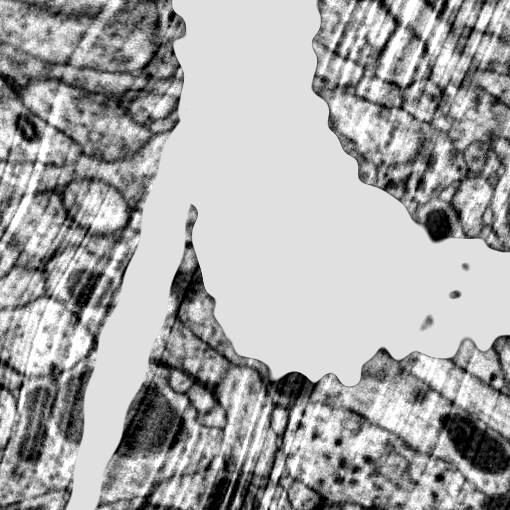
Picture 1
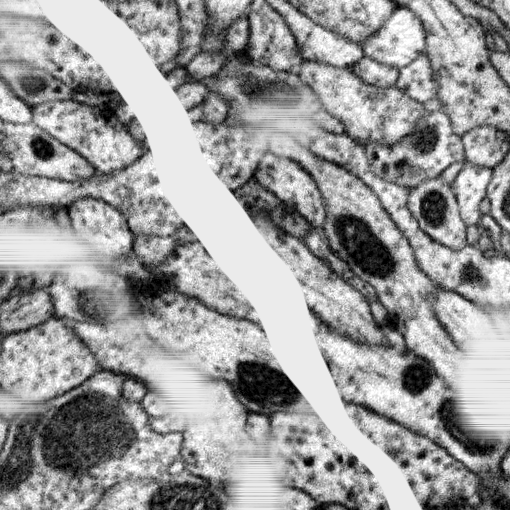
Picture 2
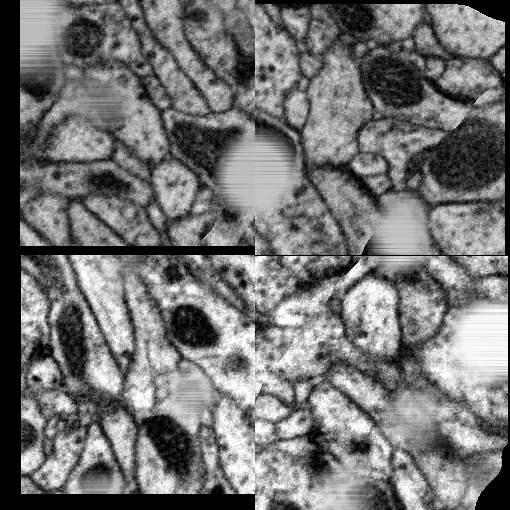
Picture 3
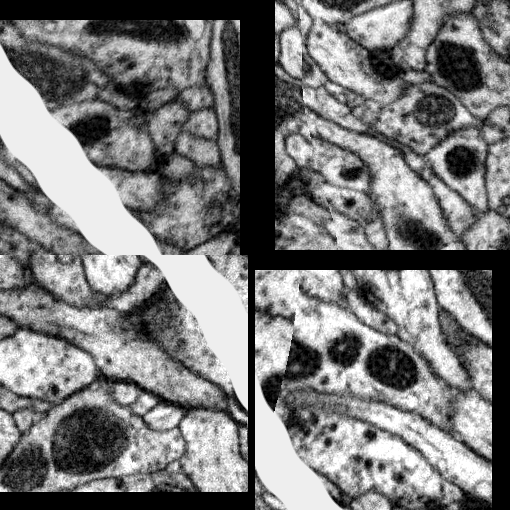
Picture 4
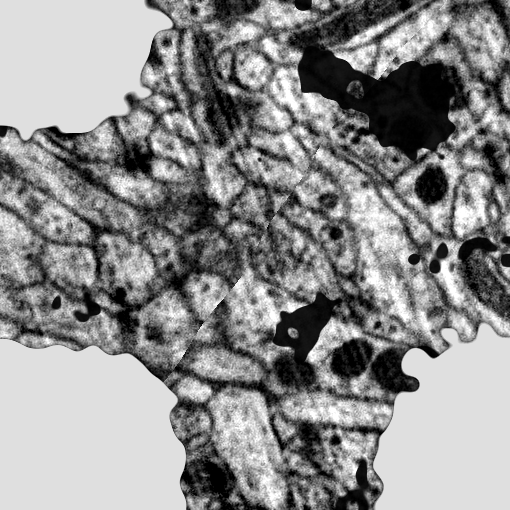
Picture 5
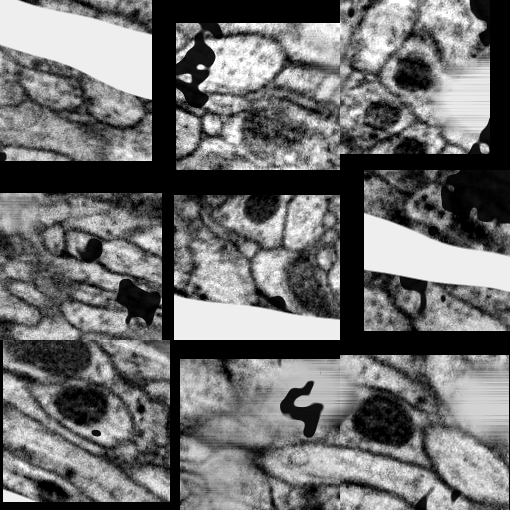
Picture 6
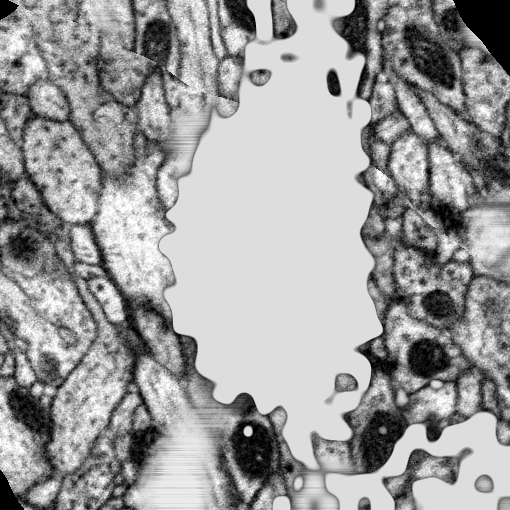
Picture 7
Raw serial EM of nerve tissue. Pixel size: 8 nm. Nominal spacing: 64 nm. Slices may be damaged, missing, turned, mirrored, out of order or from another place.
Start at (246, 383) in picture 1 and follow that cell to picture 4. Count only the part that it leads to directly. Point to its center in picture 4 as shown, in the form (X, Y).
(213, 460)

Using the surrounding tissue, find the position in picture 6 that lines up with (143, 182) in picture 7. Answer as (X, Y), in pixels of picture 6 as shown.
(93, 131)

